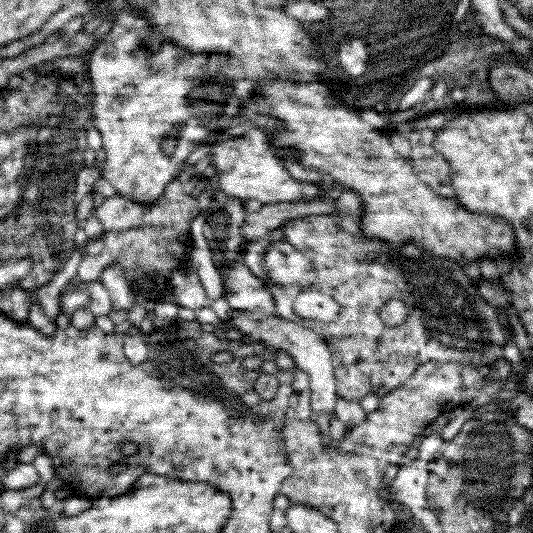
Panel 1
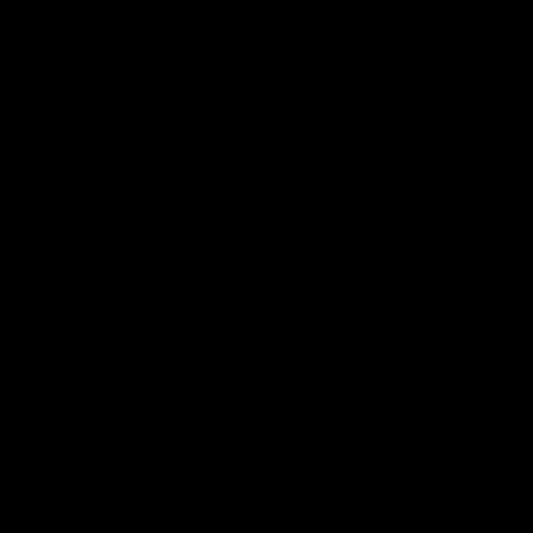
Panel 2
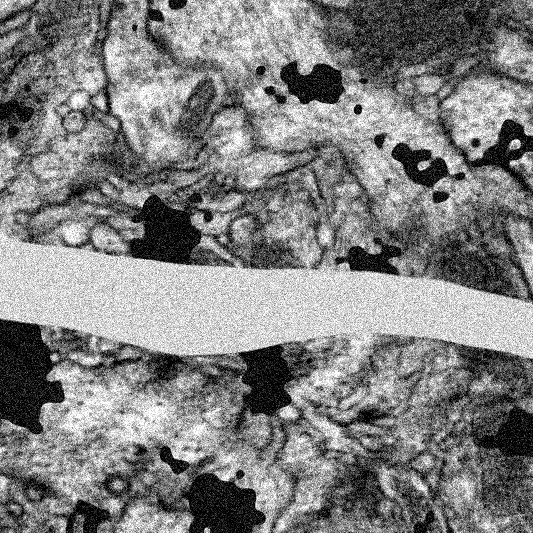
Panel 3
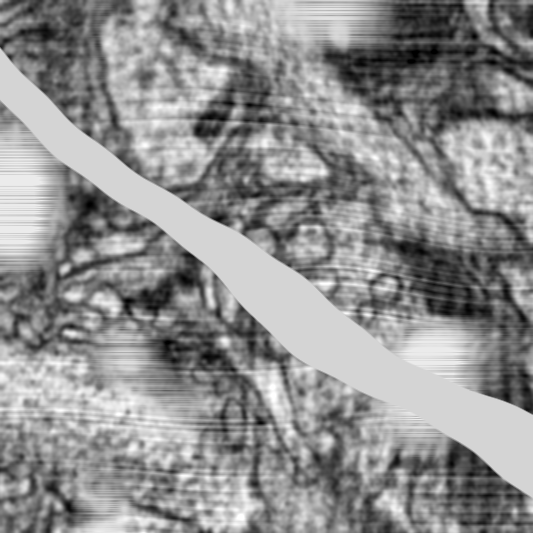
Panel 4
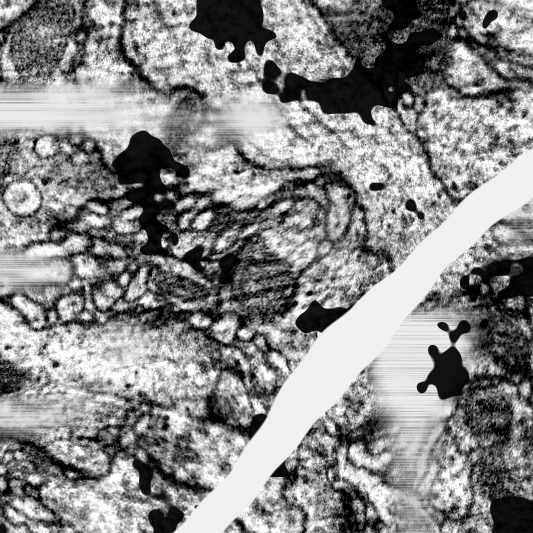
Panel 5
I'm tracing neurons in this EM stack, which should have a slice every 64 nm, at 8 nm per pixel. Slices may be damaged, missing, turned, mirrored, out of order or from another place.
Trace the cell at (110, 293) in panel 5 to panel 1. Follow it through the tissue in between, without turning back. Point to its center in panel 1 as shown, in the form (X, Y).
(98, 300)

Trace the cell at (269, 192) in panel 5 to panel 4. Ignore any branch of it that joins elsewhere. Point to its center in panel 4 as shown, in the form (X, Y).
(266, 148)

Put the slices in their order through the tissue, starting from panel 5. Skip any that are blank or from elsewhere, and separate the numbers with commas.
5, 3, 4, 1

